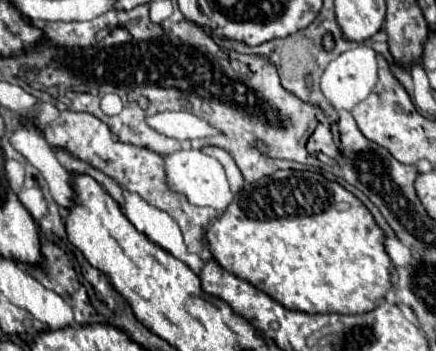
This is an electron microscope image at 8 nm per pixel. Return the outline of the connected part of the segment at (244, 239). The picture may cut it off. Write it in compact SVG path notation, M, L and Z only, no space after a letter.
M277 170L271 176L265 176L259 182L247 184L237 196L235 200L229 204L229 208L225 210L223 216L219 216L213 226L207 230L205 240L209 242L209 248L213 252L213 258L231 274L235 274L241 280L247 280L249 284L253 284L255 288L263 290L265 294L269 294L273 300L277 300L279 304L283 304L289 310L301 310L301 312L309 312L309 314L325 314L325 312L337 312L337 314L363 314L363 312L371 312L375 310L381 300L385 298L387 290L393 286L391 284L391 260L387 256L385 250L385 232L379 228L379 224L375 222L375 218L371 216L371 212L367 210L367 206L353 196L347 188L343 188L341 184L327 180L323 174L319 172L297 172L297 170Z

